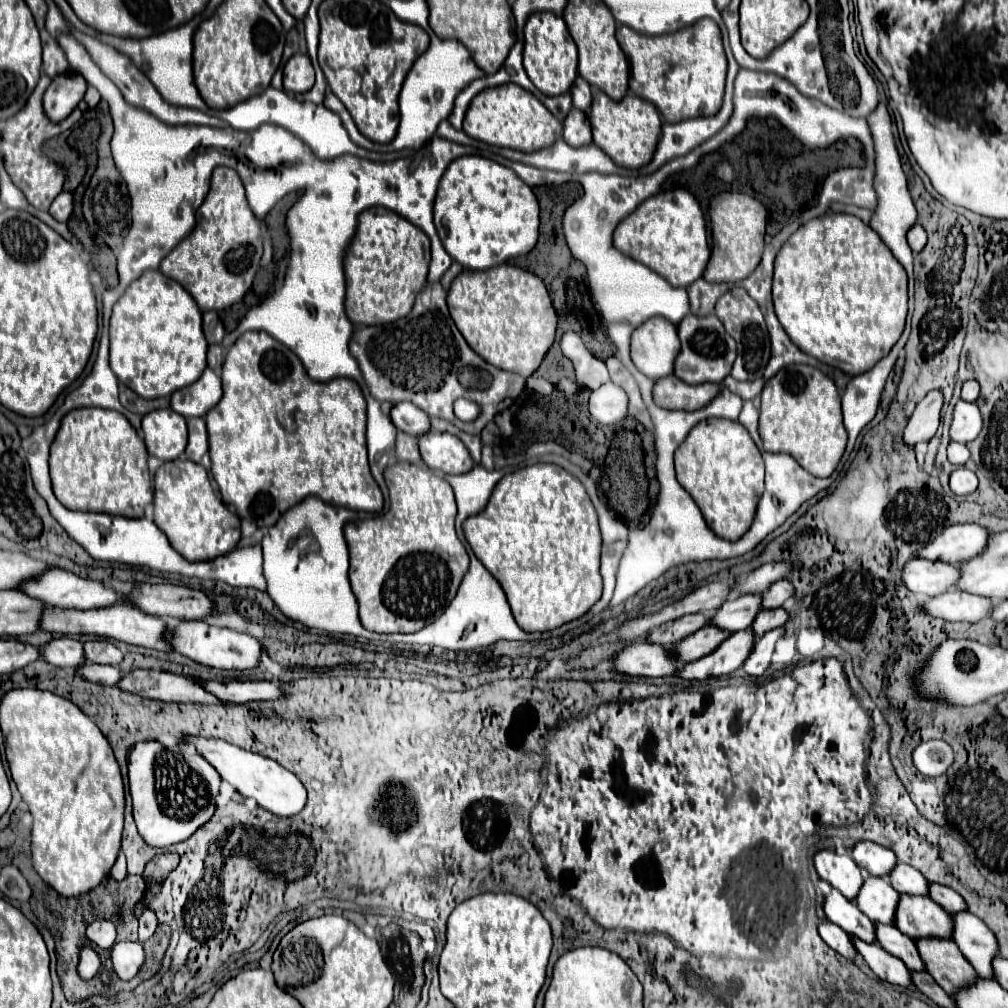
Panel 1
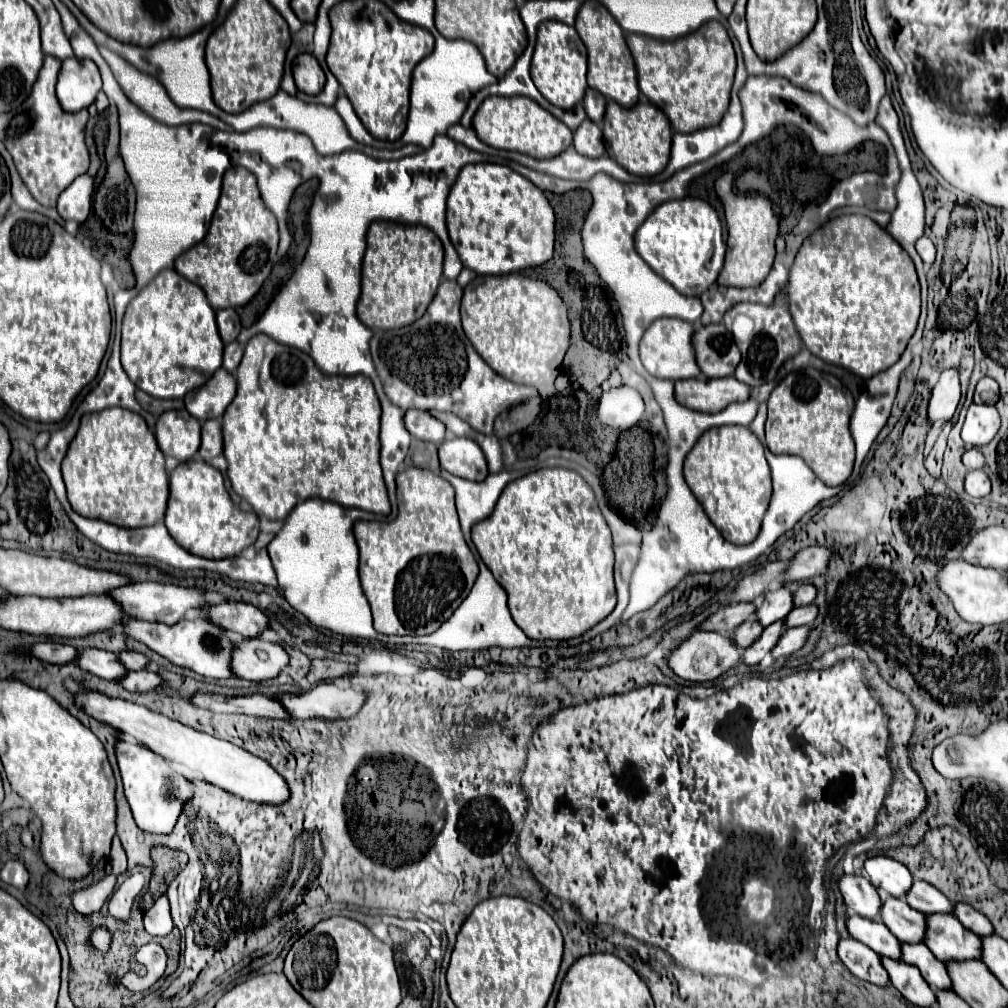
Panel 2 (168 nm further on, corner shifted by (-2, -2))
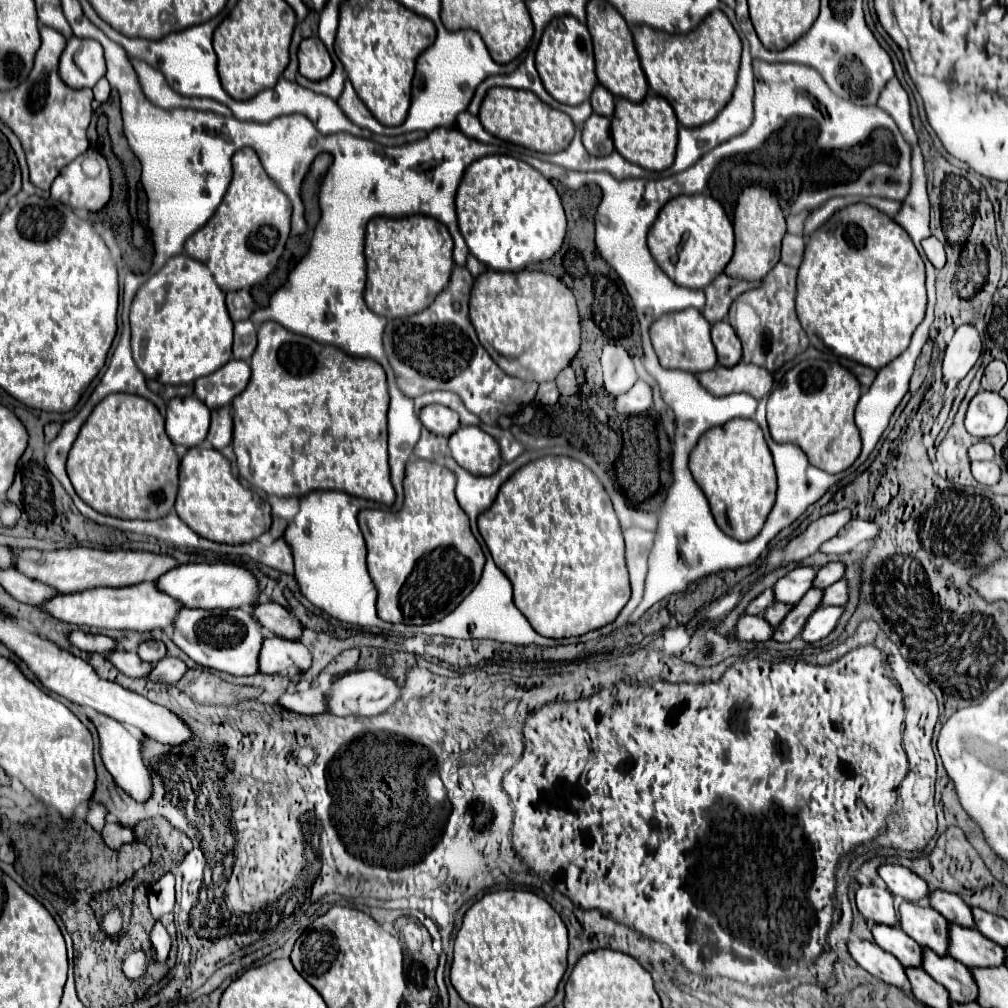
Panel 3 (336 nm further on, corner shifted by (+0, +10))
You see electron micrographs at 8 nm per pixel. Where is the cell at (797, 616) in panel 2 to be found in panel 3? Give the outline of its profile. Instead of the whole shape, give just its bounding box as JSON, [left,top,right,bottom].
[822,580,848,606]

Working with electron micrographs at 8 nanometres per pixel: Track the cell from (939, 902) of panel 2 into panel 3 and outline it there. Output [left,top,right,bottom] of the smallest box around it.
[928,890,974,926]

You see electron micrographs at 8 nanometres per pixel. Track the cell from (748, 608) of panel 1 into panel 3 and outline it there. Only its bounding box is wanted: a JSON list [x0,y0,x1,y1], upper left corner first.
[772,566,816,604]

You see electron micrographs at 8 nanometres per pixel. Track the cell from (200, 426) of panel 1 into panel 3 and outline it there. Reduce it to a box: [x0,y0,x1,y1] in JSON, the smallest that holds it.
[206,408,232,450]

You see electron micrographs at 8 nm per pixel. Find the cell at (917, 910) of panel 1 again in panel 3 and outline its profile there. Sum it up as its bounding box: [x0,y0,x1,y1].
[948,922,1004,966]

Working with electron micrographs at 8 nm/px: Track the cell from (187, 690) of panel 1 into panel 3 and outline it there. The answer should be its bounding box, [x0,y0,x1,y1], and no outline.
[274,688,326,714]

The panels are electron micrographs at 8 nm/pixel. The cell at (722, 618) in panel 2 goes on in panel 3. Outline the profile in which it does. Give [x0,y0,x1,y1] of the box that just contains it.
[746,590,772,616]

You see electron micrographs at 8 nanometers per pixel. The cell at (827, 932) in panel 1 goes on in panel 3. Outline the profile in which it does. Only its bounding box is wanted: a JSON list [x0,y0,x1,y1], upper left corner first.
[848,938,906,988]

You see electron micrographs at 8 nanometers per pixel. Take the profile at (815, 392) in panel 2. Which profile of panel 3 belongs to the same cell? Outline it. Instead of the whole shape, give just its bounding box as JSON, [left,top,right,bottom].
[766,360,860,474]

